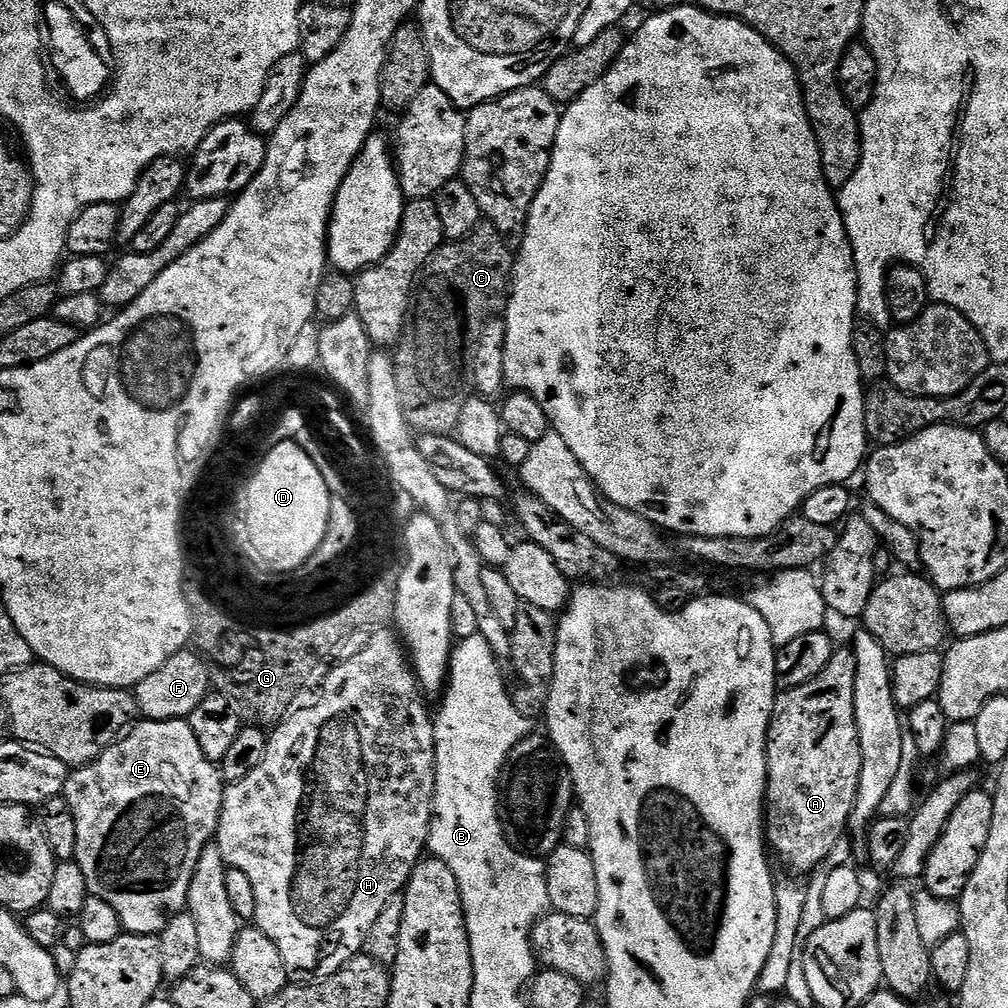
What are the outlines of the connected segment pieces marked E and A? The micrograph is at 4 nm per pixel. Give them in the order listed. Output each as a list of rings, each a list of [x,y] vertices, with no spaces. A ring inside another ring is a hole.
[[[141,719],[101,756],[69,775],[62,795],[74,814],[74,826],[78,826],[74,863],[86,874],[89,893],[114,906],[125,933],[156,936],[172,916],[187,909],[190,878],[194,878],[202,850],[213,843],[225,787],[219,767],[202,754],[187,719]]]
[[[837,647],[818,678],[797,688],[781,691],[768,727],[768,795],[764,809],[764,830],[769,849],[789,868],[789,873],[811,874],[819,867],[839,839],[846,836],[848,819],[855,808],[862,750],[854,712],[855,654],[851,647]]]

